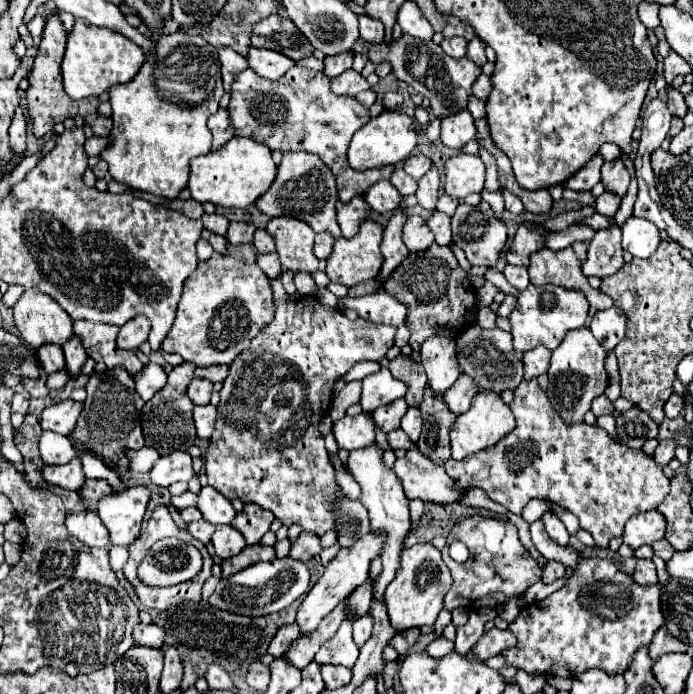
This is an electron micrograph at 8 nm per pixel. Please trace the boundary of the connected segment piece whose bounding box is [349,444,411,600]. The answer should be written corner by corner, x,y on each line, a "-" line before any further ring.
367,446
363,450
353,450
349,454
349,472
361,486
361,504
367,508
369,518
371,518
371,530
387,530
387,540
381,552
383,560
383,572
375,580
375,594
385,600
385,588
389,582
395,578
395,572
399,568
399,554
403,550
403,540
411,528
411,518
409,518
409,500
401,488
399,478
395,478
395,472
383,464
383,450
375,446

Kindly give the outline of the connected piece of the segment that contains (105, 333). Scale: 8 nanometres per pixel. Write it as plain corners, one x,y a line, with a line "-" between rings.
77,320
77,322
73,322
73,330
83,340
87,356
93,358
95,362
103,362
107,368
123,366
131,376
143,368
143,364
139,362
135,352
117,348
117,342
115,342
117,332
119,332
117,326

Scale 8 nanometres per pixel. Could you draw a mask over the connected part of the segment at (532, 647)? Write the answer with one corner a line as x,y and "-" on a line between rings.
581,558
573,576
563,588
553,592
541,602
525,606
517,620
509,624
509,630
517,636
517,646
505,650
509,666
519,666
521,670
547,676
575,676
589,668
601,668
607,674
623,674
631,666
631,658
639,646
649,646
655,630
663,626
665,618
661,614
661,586
639,586
629,574
621,572
613,562
601,558

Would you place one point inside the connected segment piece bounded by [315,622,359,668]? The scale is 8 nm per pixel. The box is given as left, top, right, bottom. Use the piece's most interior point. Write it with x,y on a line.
340,649

